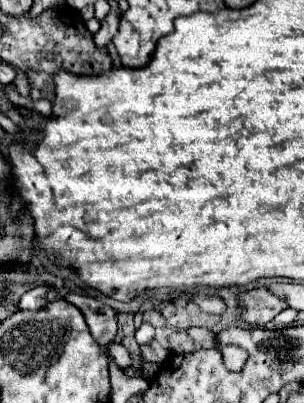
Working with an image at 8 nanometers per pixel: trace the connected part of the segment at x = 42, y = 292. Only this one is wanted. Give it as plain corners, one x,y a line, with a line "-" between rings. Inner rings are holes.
34,286
18,300
18,310
38,310
56,298
60,296
50,286

